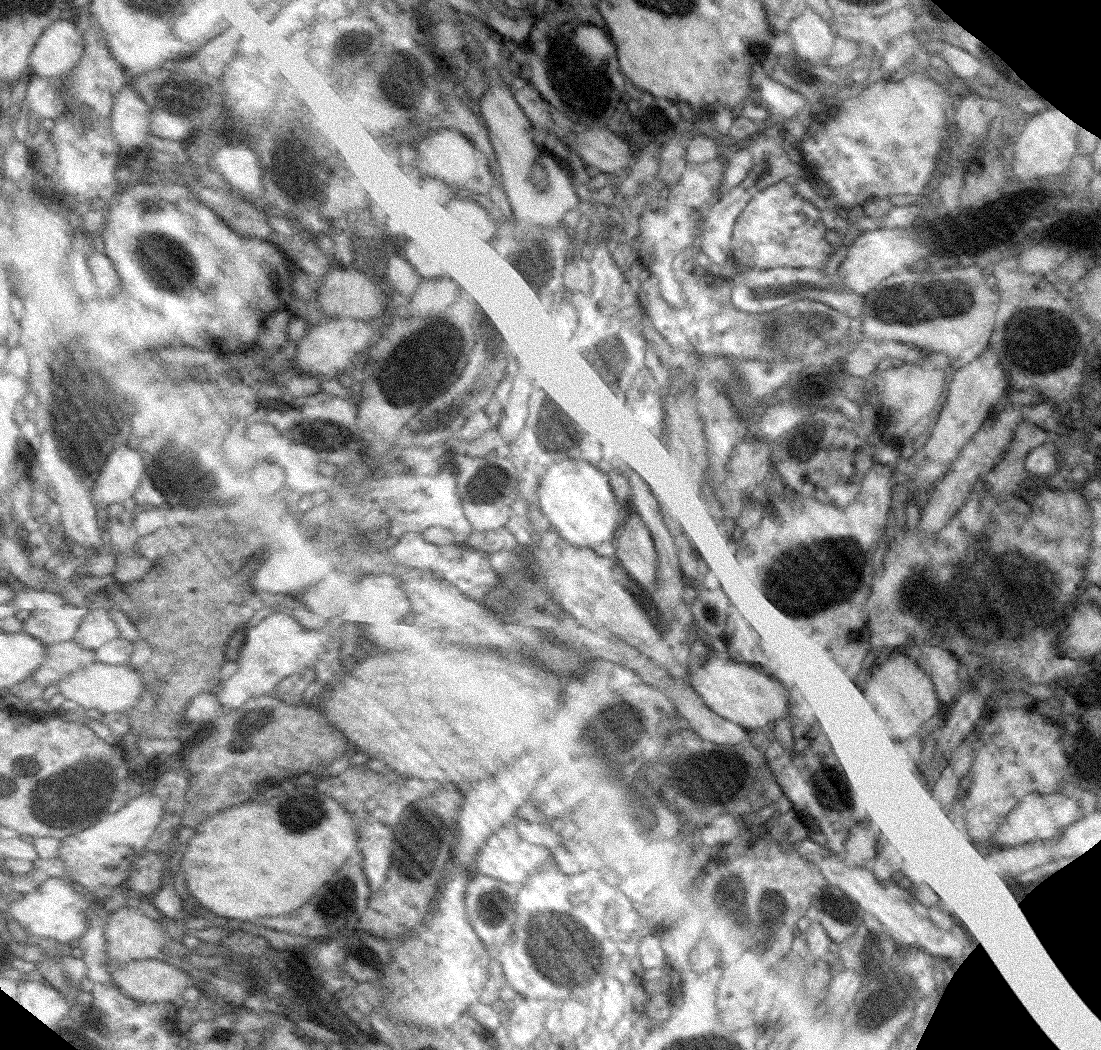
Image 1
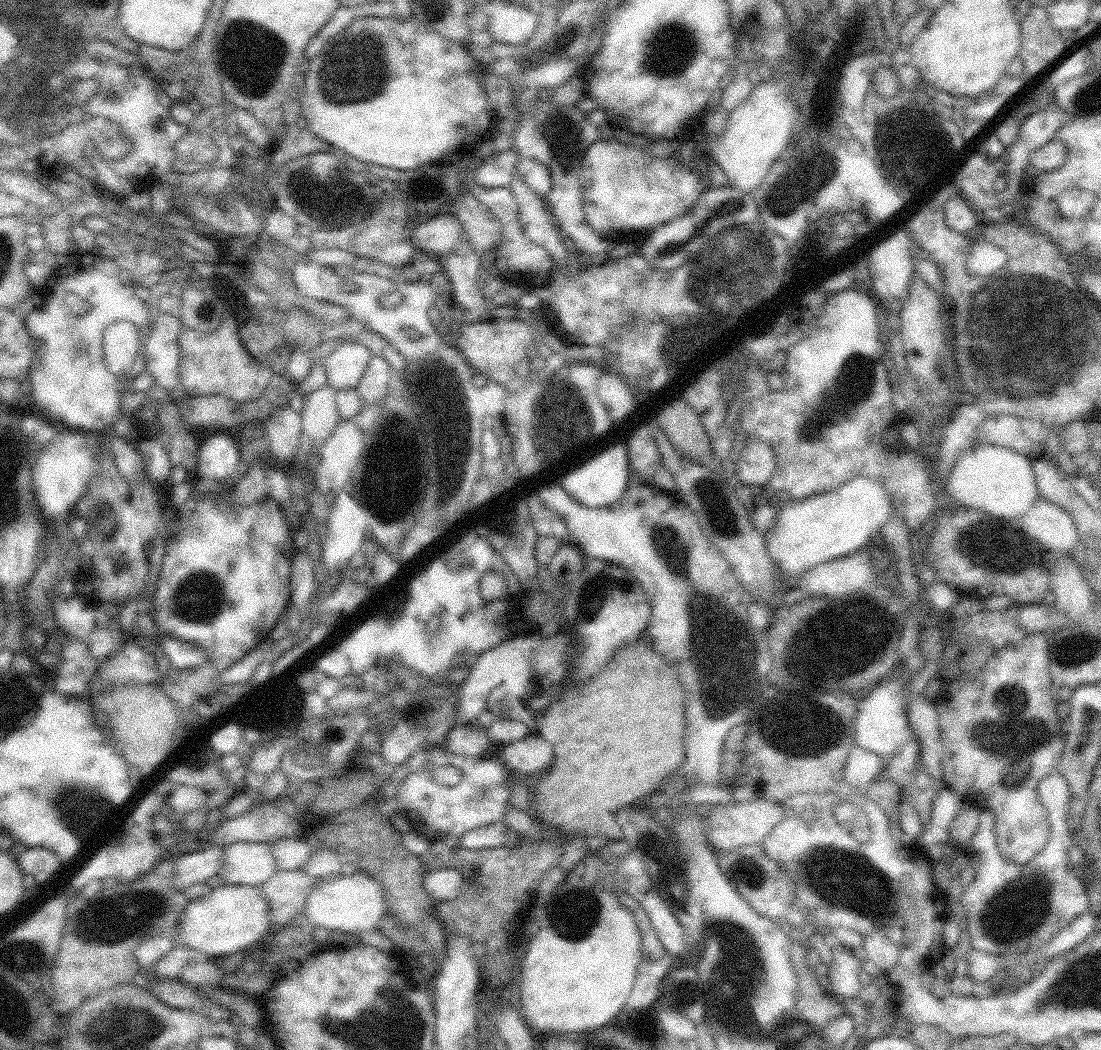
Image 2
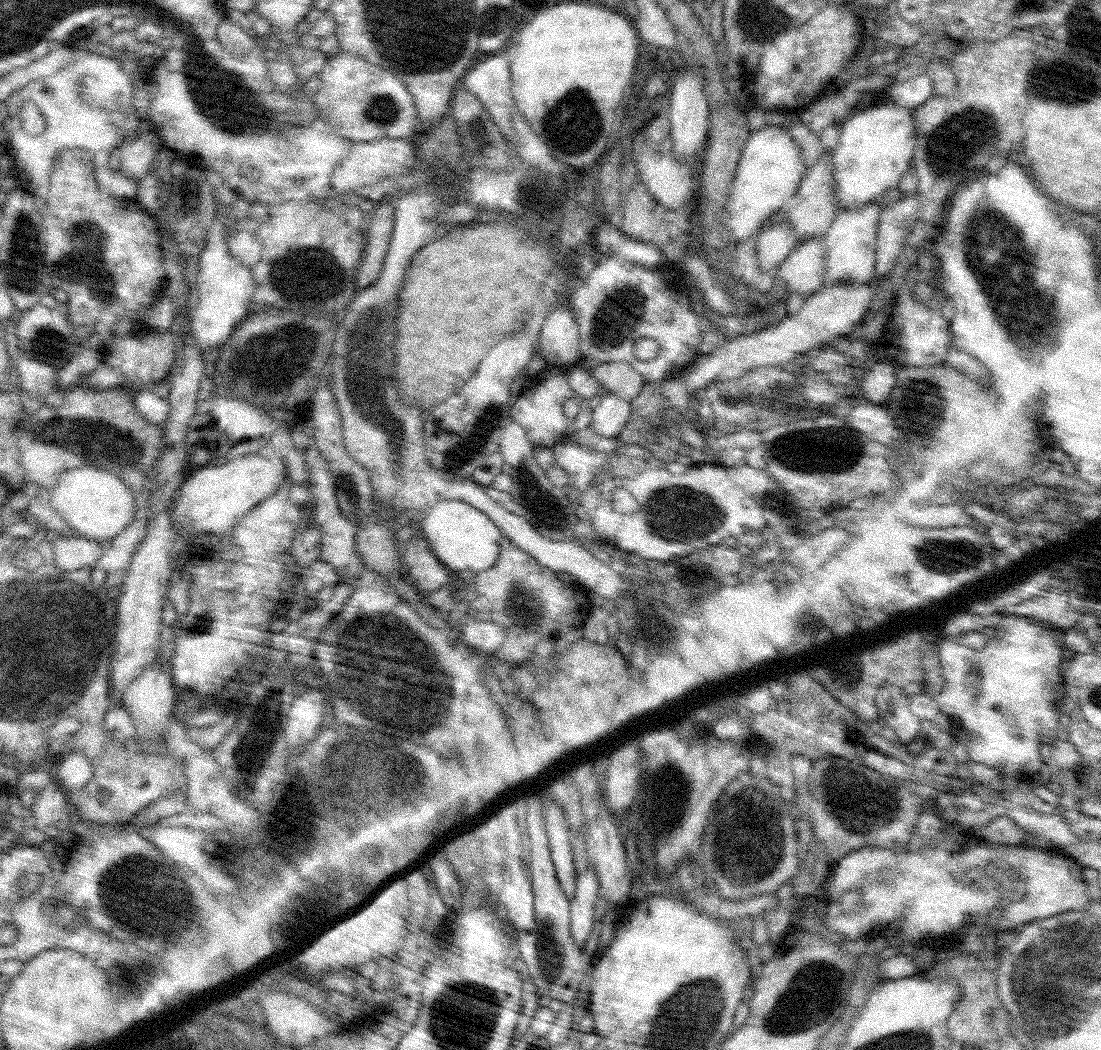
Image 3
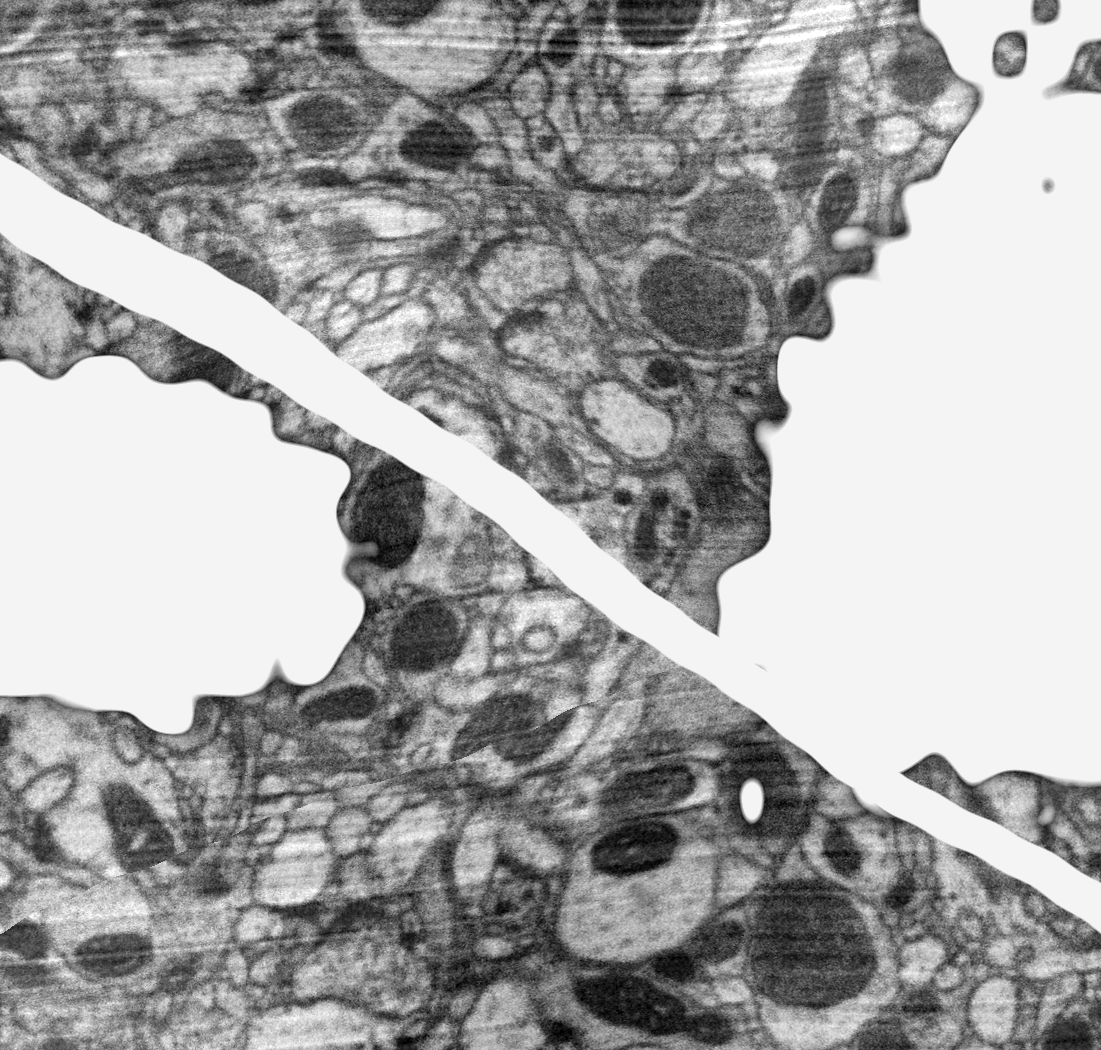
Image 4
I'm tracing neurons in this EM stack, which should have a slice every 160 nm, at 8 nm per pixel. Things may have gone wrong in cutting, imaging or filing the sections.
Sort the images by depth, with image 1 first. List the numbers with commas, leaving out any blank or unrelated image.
1, 2, 3, 4

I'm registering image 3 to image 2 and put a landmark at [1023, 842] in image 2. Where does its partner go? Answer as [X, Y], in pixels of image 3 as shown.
[69, 169]

